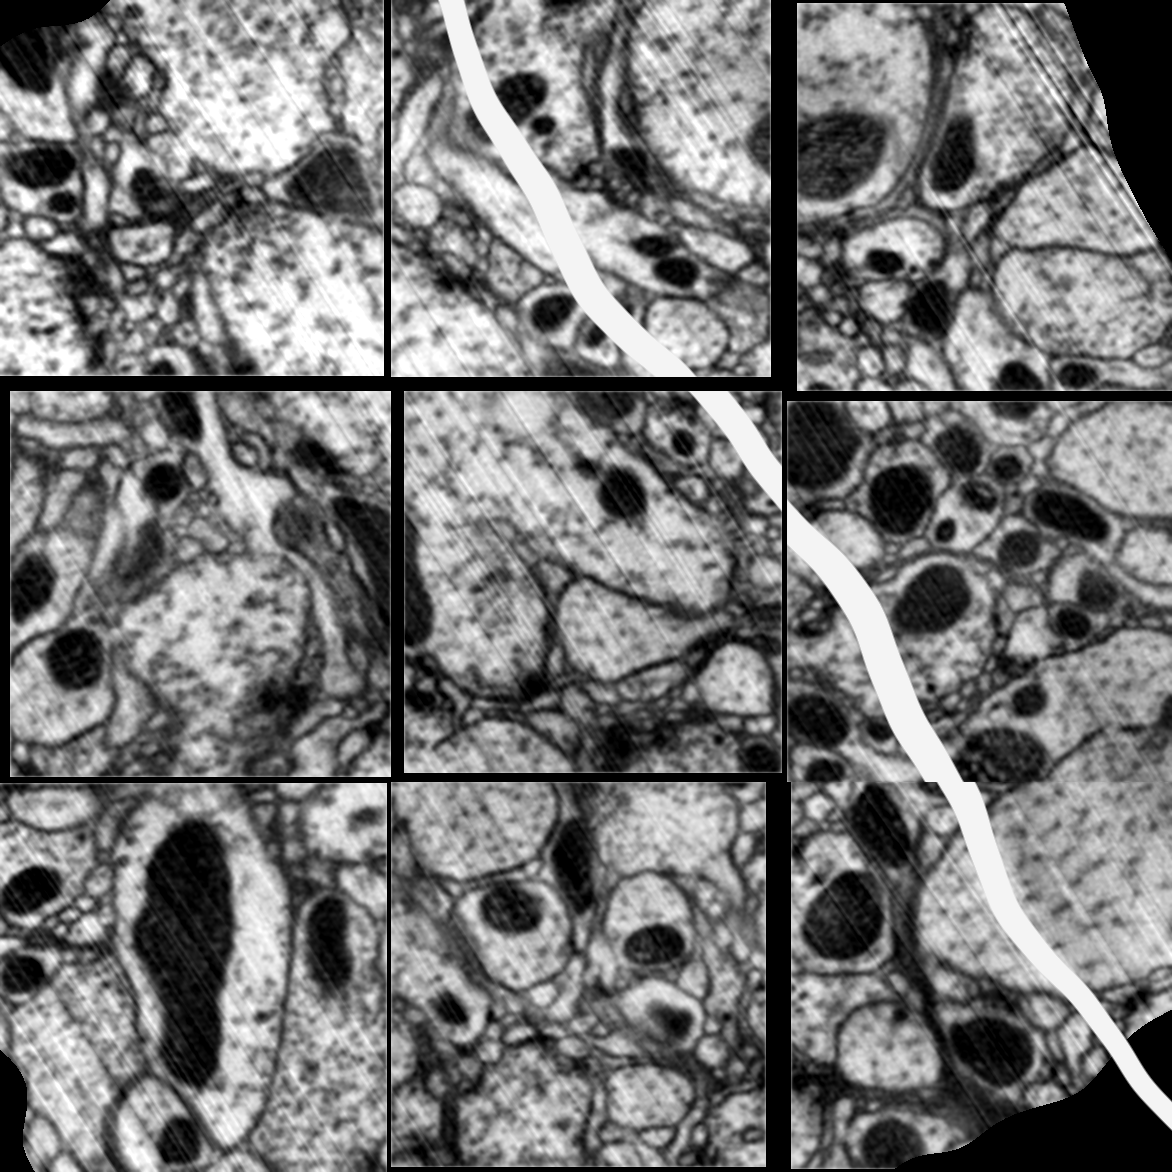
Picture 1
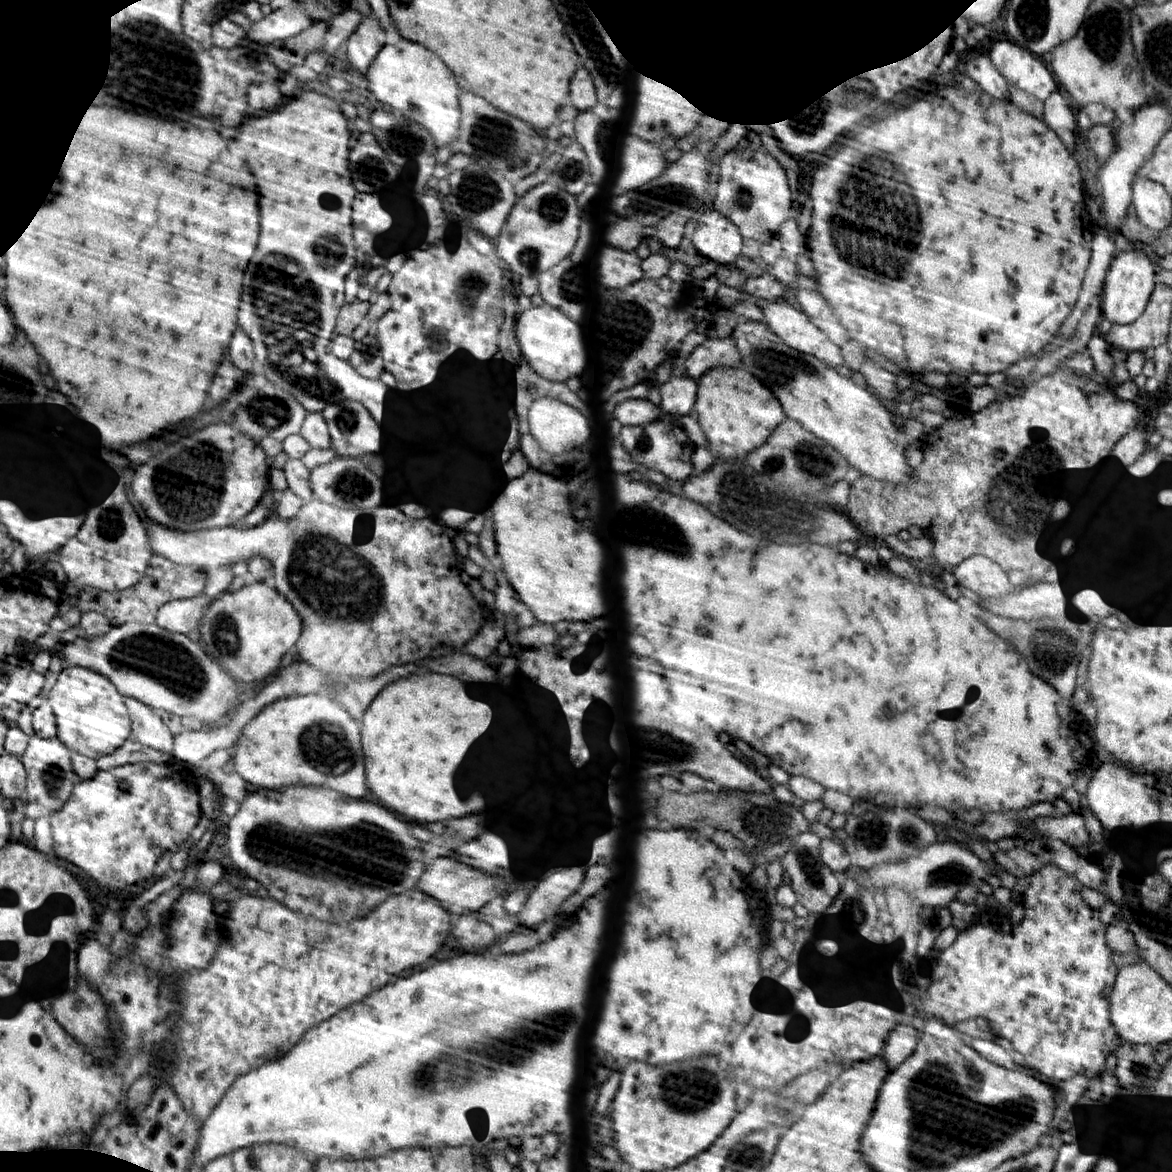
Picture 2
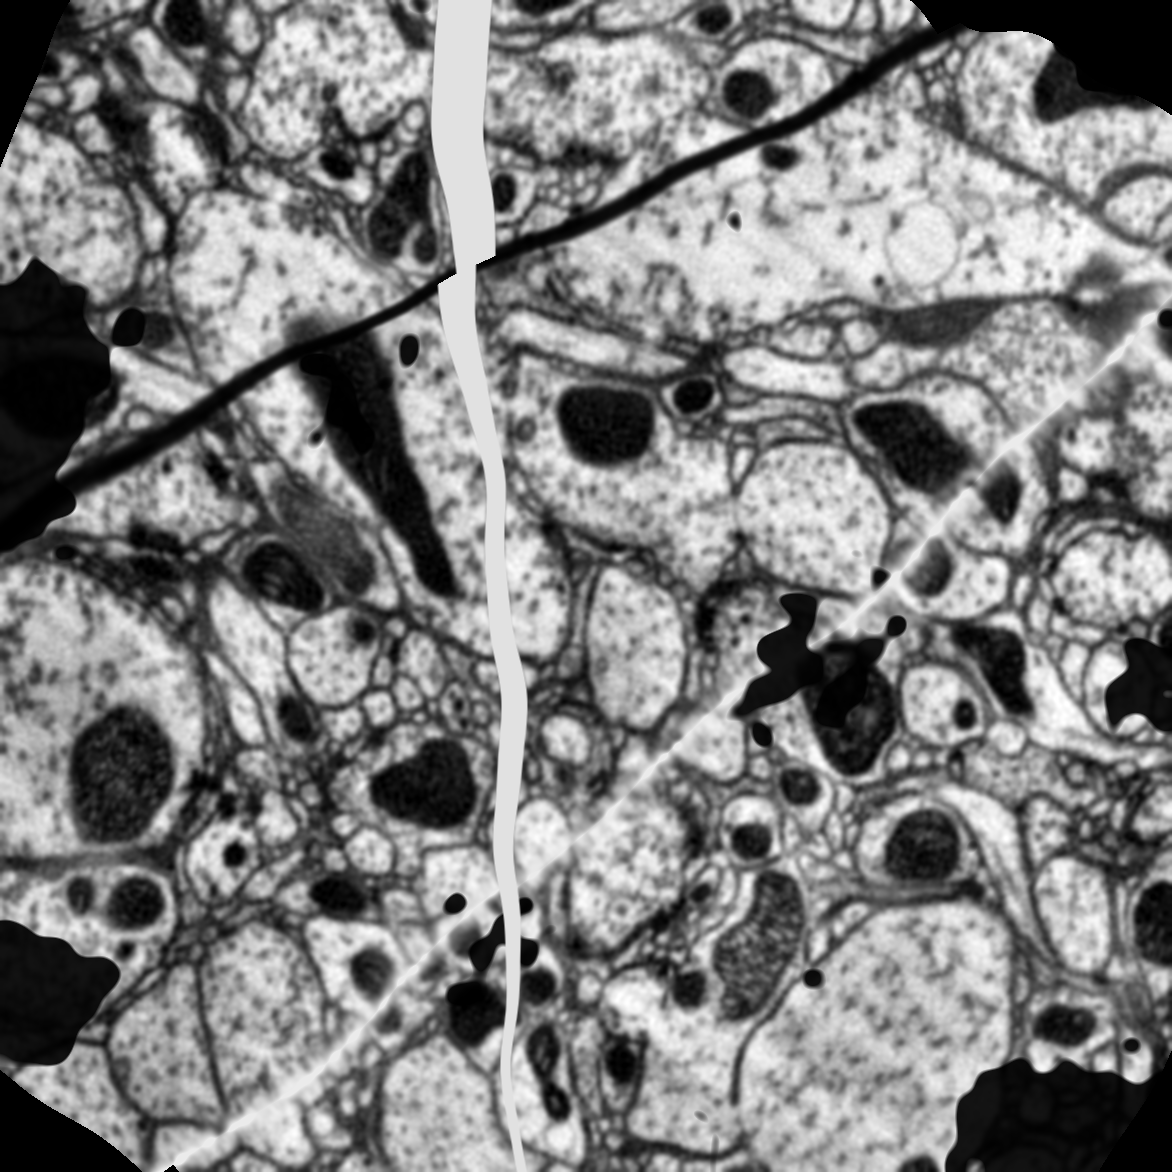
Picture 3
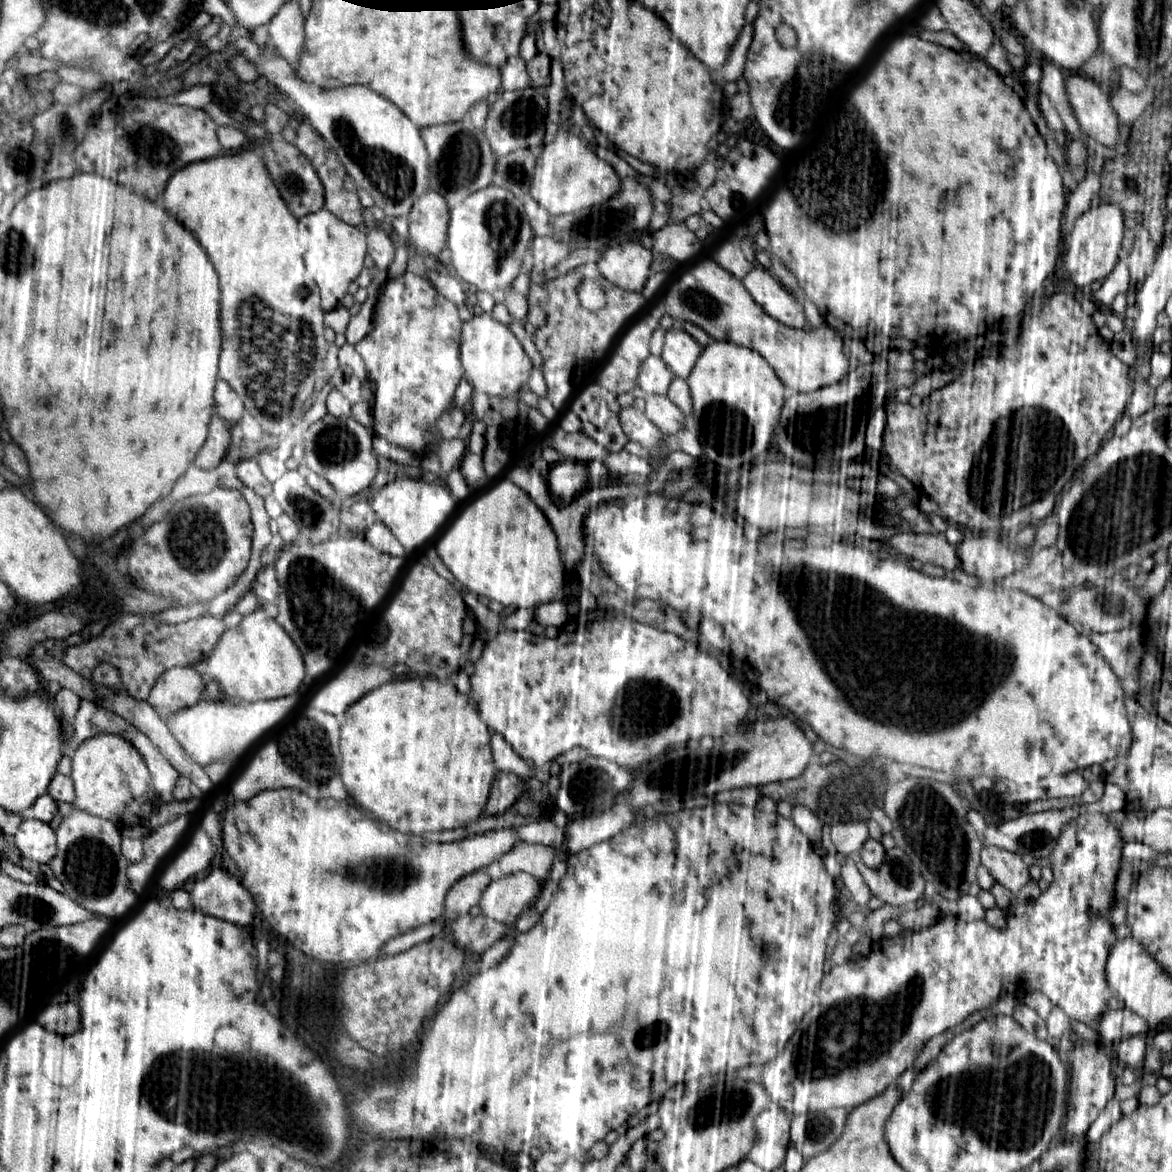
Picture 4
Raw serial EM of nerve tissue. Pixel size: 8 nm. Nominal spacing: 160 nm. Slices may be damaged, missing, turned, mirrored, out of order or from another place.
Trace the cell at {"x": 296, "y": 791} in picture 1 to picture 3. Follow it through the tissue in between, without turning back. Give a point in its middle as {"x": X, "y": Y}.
{"x": 808, "y": 341}

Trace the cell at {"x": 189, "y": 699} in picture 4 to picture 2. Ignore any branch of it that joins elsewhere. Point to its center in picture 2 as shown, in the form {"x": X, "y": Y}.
{"x": 181, "y": 617}

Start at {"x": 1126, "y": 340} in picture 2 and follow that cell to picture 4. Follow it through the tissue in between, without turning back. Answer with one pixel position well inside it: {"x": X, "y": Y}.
{"x": 1140, "y": 260}

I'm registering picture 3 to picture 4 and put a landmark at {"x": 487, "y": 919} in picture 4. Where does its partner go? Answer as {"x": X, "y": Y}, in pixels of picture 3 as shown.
{"x": 841, "y": 337}

